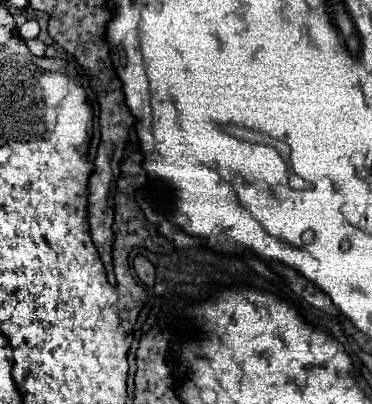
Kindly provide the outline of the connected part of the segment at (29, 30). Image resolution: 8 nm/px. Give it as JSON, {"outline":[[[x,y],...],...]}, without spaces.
{"outline":[[[28,20],[26,24],[22,24],[22,26],[18,28],[18,32],[20,32],[20,36],[22,36],[24,40],[30,40],[30,38],[36,38],[36,36],[38,36],[40,26],[38,26],[36,20]]]}

